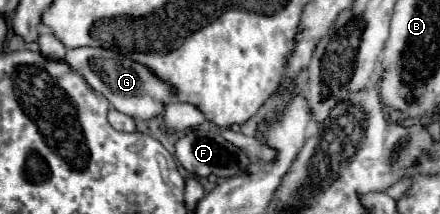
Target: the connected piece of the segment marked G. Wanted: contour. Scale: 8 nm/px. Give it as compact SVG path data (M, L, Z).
M77 47L77 49L67 49L65 61L79 71L85 81L101 95L107 97L107 101L121 113L133 117L133 119L153 119L159 117L165 107L177 97L175 89L153 75L153 71L117 51L111 49L101 49L101 47Z

